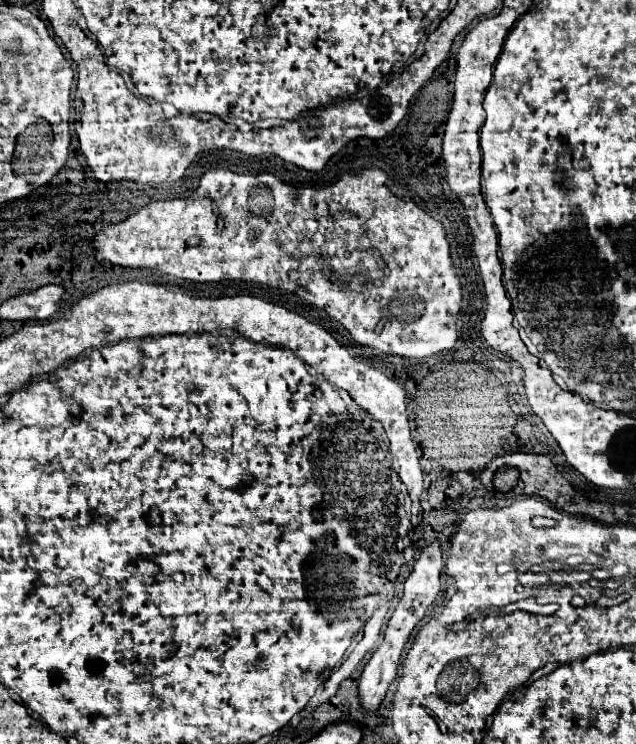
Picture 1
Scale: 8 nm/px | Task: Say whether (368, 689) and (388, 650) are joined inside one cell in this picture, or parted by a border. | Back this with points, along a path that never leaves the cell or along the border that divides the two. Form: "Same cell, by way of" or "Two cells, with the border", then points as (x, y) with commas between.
Same cell, by way of (376, 663)

